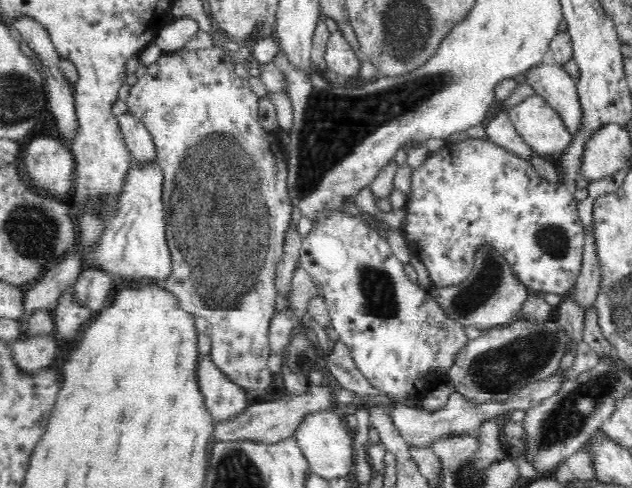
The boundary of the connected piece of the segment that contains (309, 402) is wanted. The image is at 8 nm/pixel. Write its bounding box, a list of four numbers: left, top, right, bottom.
[213,384,336,442]

